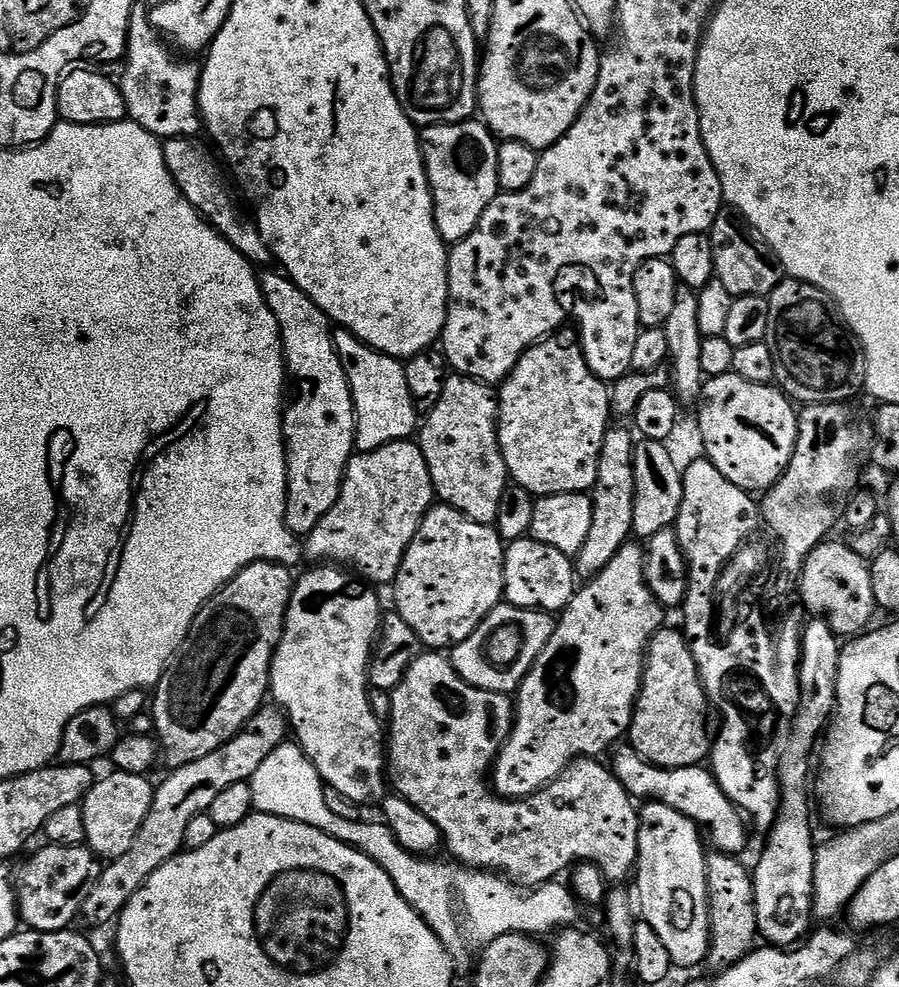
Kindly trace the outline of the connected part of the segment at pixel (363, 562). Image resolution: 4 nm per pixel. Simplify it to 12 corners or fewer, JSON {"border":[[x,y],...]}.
{"border":[[419,443],[357,451],[307,559],[391,585],[436,499]]}

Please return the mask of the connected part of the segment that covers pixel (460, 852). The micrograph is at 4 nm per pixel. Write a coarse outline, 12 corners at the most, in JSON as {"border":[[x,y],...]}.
{"border":[[421,654],[390,694],[395,795],[471,869],[533,889],[633,875],[640,814],[575,760],[523,800],[514,700]]}

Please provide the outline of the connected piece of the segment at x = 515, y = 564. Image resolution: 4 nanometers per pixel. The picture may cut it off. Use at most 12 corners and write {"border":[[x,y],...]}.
{"border":[[531,538],[504,553],[504,600],[556,614],[577,591],[573,557]]}

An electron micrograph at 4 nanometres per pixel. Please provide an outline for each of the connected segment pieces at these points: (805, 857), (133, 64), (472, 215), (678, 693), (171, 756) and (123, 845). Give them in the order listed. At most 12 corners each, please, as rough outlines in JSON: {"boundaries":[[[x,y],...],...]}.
{"boundaries":[[[802,630],[784,796],[751,869],[756,926],[790,948],[813,931],[808,755],[836,707],[841,637]],[[133,12],[128,116],[157,138],[202,128],[201,65]],[[475,119],[422,132],[445,241],[501,191],[497,137]],[[689,637],[648,645],[627,739],[660,768],[709,759],[710,701]],[[246,566],[154,688],[169,769],[265,707],[291,567]],[[112,770],[82,801],[86,844],[111,862],[130,850],[154,784]]]}

